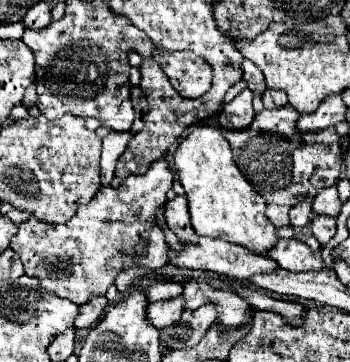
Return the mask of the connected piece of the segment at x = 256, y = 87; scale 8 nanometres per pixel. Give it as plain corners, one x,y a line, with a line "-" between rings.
243,60
243,80
247,82
249,90
253,92
253,108
255,108
255,112
261,112
263,110
261,94
263,94
263,88
265,88
265,80
263,80
263,74
259,72
259,68
255,68
251,64
251,60

